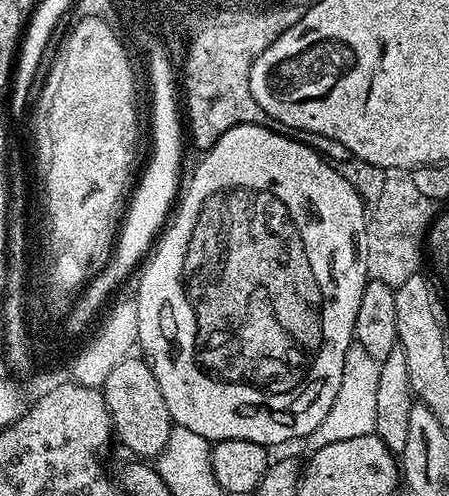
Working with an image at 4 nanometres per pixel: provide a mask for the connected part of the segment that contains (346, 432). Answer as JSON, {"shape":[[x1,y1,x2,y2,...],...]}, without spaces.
{"shape":[[356,343,347,347,347,355,343,355,343,379,339,379,339,395,335,395,335,403,331,403,331,411,323,415,323,423,307,438,310,450,327,447,327,443,343,443,343,439,359,439,359,435,367,435,375,430,375,407,379,403,379,379,381,378,381,362,371,357,370,352]]}

